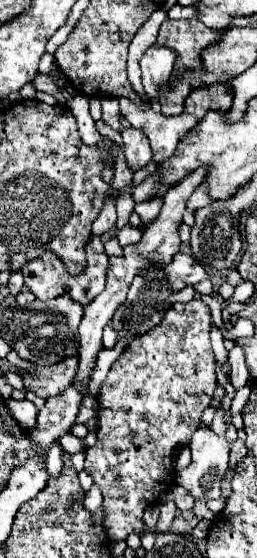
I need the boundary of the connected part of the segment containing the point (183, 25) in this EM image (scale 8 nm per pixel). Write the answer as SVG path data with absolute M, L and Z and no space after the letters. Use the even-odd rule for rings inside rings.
M167 18L161 24L157 44L169 46L177 54L177 62L173 68L173 74L181 70L181 66L197 66L197 58L201 58L201 50L213 40L217 40L223 32L209 30L203 22L197 22L197 18L191 20L171 20Z

